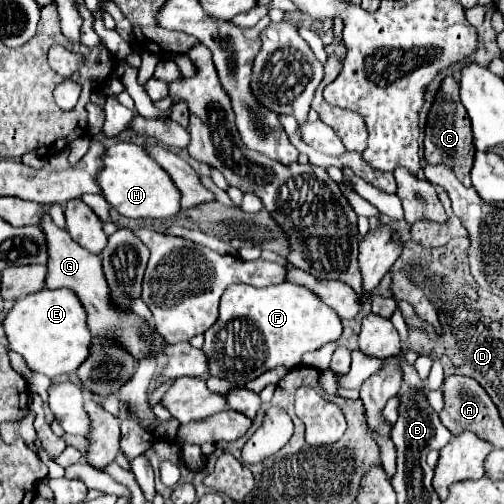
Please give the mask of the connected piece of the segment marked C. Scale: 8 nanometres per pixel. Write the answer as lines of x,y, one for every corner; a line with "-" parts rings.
447,77
441,85
441,91
437,93
435,105
429,111
427,125
425,125
425,161
429,165
449,165
457,179
463,185
471,185
471,165
473,165
473,155
475,155
475,145
473,145
473,133
469,125
469,115
465,113
465,107
461,105
459,99
459,83
453,77

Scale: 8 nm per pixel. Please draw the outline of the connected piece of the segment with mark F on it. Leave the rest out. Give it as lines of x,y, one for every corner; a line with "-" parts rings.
285,281
259,289
235,283
229,285
221,297
219,319
205,331
203,351
209,357
211,375
245,385
277,365
287,369
299,365
303,353
315,351
329,341
337,341
341,333
343,325
337,313
303,285

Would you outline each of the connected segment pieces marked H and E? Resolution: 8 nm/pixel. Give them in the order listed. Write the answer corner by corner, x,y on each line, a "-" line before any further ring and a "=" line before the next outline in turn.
125,141
115,143
105,151
103,161
105,167
97,175
97,183
107,203
121,215
133,219
169,219
181,211
179,189
173,185
169,173
165,173
157,161
151,161
149,153
145,153
145,147
=
41,289
17,299
5,317
3,327
9,347
23,355
29,369
43,373
49,379
77,371
81,361
89,357
91,333
87,327
87,313
79,297
69,289

